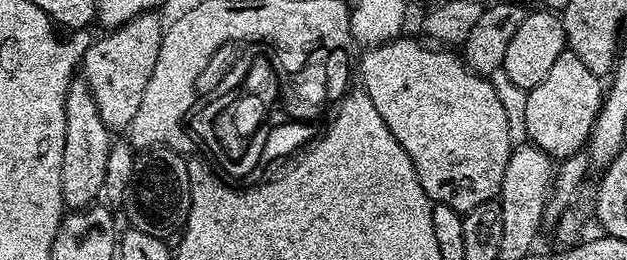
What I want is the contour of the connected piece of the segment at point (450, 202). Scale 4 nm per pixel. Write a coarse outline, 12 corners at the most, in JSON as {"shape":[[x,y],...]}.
{"shape":[[401,35],[360,85],[431,202],[502,192],[504,103],[457,52]]}

